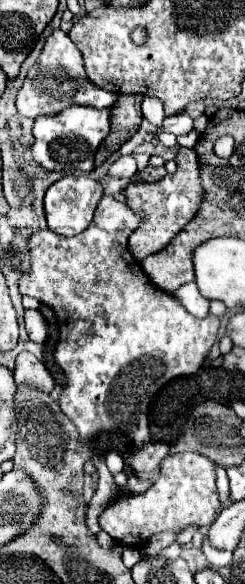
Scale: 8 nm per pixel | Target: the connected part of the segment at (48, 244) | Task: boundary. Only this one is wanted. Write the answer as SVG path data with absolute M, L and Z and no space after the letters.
M103 196L97 204L93 222L85 232L67 238L51 230L39 230L31 234L27 242L31 266L19 276L19 292L37 298L57 314L59 340L55 344L53 360L67 378L59 404L85 442L101 430L119 430L121 434L131 436L135 446L151 440L147 420L151 398L169 380L195 374L203 366L219 330L219 318L213 314L207 318L195 318L175 296L149 284L149 276L127 248L127 238L139 228L139 224L141 216L125 202L119 202L113 196Z

